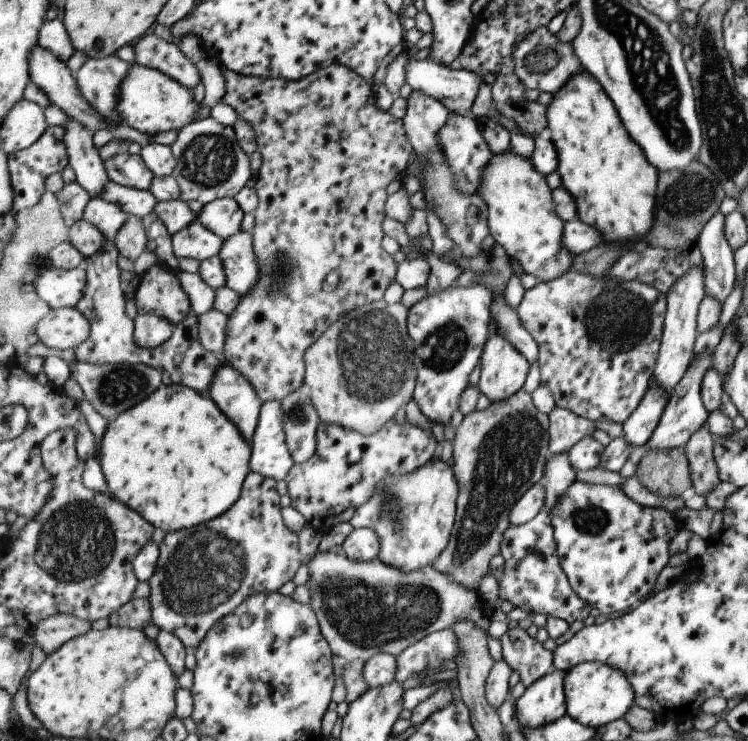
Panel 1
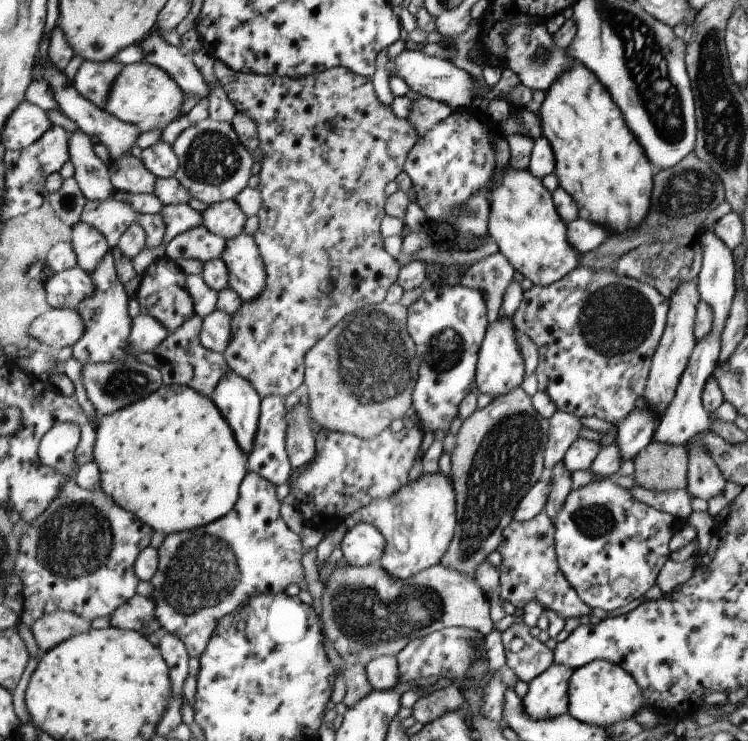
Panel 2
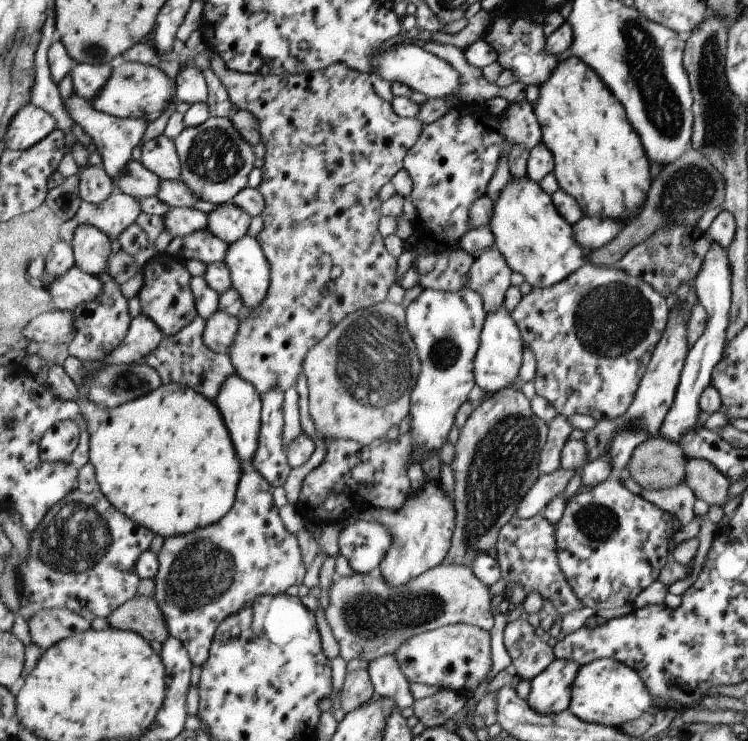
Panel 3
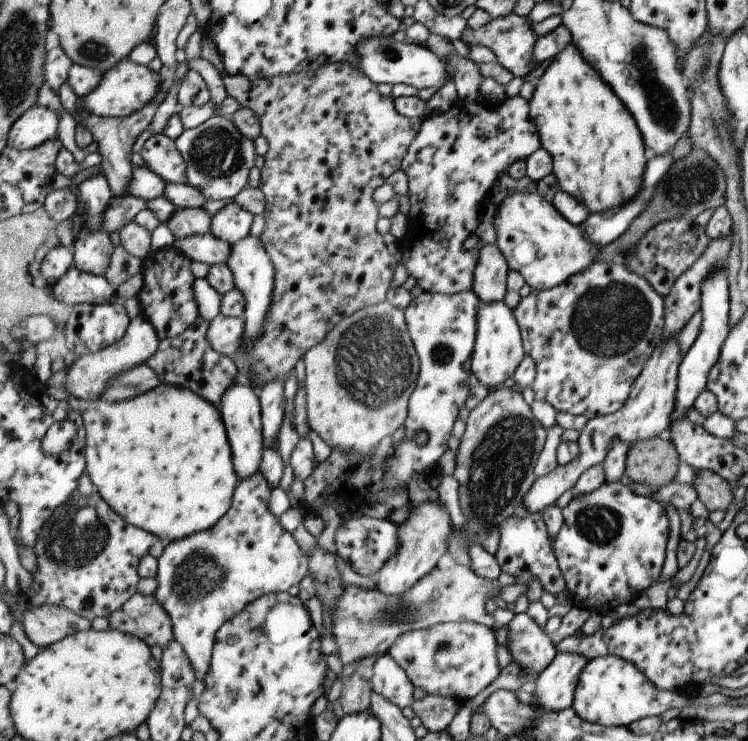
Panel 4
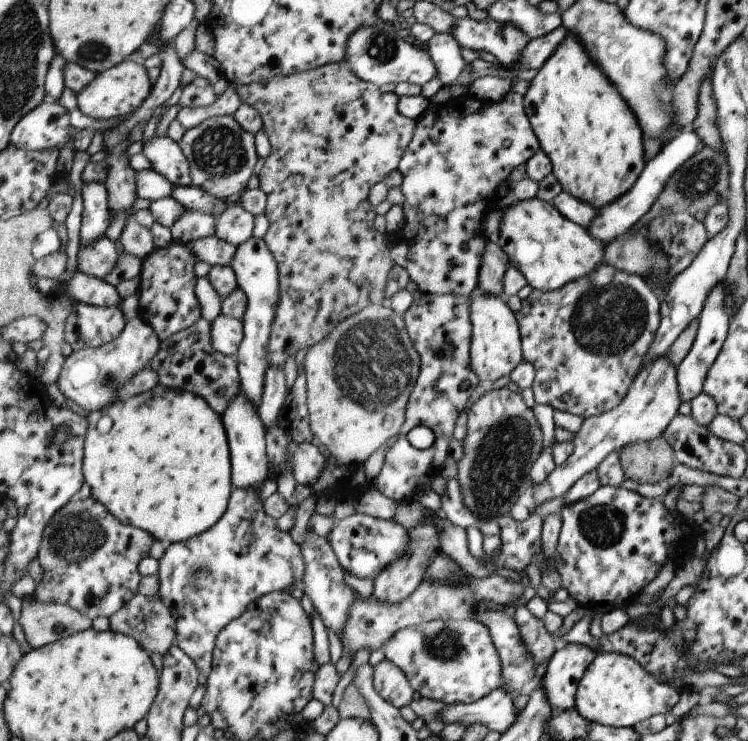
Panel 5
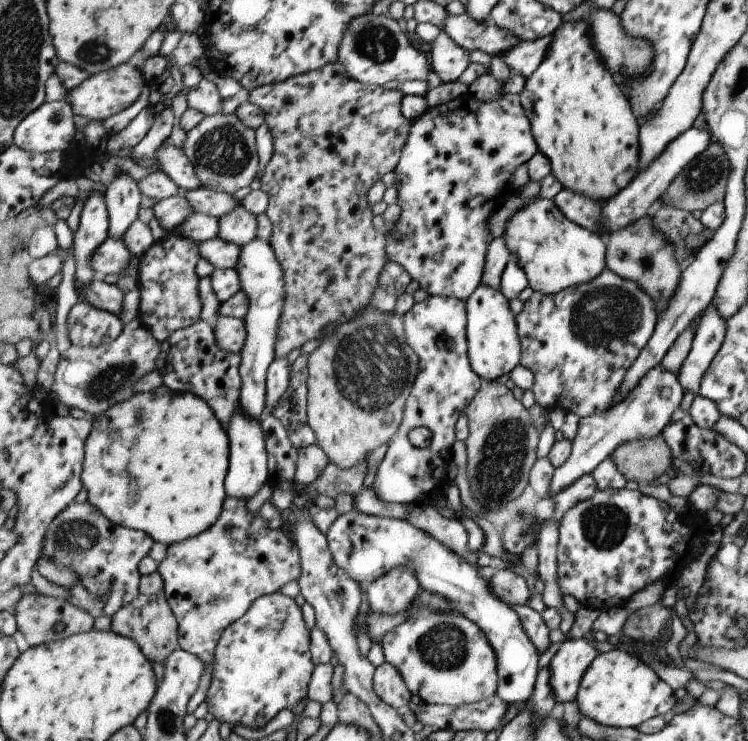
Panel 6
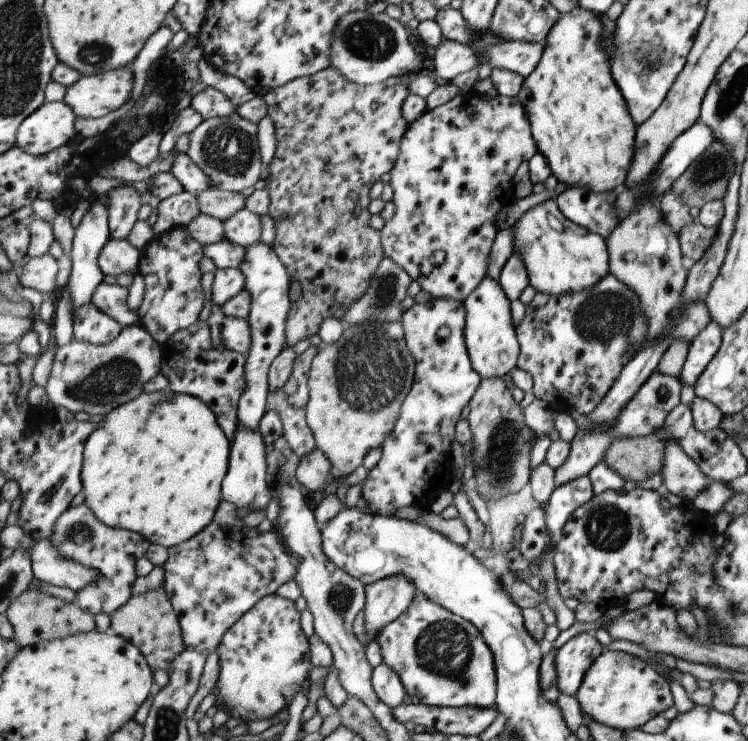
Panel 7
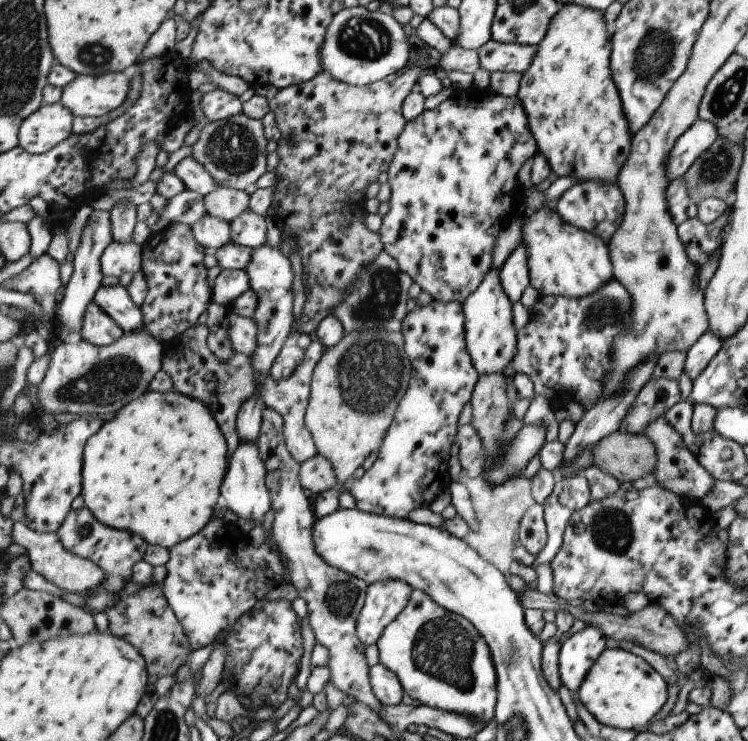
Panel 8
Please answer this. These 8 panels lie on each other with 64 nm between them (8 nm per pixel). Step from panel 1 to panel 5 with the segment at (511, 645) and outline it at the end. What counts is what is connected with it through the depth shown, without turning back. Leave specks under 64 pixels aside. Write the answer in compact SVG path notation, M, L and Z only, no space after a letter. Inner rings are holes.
M518 606L514 616L520 628L520 638L523 638L537 667L540 664L551 662L555 656L555 638L547 630L543 620L539 620L527 606Z

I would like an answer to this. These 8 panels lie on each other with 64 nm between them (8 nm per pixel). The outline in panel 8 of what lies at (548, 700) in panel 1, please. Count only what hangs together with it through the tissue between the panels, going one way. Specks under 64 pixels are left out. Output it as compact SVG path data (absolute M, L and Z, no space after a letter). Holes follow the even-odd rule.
M588 625L563 644L559 654L562 685L577 695L589 670L607 649L607 636L595 625Z

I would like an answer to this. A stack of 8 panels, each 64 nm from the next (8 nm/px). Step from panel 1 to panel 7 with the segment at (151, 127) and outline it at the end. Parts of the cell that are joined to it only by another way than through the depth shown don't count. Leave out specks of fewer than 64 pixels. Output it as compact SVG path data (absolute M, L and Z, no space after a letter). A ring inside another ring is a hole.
M131 67L103 72L99 75L83 75L77 84L67 89L65 102L73 108L77 117L98 119L119 110L131 100L133 72Z

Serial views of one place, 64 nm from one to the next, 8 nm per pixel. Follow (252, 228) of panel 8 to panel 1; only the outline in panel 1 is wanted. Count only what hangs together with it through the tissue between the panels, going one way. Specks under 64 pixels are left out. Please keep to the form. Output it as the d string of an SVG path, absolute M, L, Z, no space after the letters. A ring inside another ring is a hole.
M227 197L206 204L198 213L198 220L221 238L228 239L241 232L245 212L235 198Z

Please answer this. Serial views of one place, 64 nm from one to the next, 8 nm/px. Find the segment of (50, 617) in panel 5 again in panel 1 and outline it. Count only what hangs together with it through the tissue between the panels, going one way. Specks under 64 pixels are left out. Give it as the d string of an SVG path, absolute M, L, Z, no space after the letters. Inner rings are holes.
M57 614L41 624L37 624L33 631L36 644L48 655L57 652L70 640L79 638L92 631L92 622L78 616Z

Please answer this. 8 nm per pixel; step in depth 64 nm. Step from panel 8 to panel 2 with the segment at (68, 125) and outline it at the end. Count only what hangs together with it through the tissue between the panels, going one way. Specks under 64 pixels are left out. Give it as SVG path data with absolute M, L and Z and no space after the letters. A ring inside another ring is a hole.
M25 99L5 124L3 134L5 148L23 150L35 144L51 127L51 118L46 110Z

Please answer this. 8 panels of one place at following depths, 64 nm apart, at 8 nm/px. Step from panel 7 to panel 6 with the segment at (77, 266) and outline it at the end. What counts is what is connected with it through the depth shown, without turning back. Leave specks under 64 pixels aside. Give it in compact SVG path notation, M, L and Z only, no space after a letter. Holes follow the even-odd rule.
M91 191L84 202L80 216L81 226L75 234L73 248L77 270L75 286L79 294L89 288L101 275L91 266L99 246L109 238L110 212L104 192Z

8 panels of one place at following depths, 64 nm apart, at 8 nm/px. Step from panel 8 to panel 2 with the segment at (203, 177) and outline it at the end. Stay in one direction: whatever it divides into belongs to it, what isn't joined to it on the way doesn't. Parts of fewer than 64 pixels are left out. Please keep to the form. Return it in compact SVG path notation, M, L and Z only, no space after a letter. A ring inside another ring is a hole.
M158 140L156 143L144 148L141 158L147 168L157 178L173 178L179 170L179 158L175 154L173 144Z

